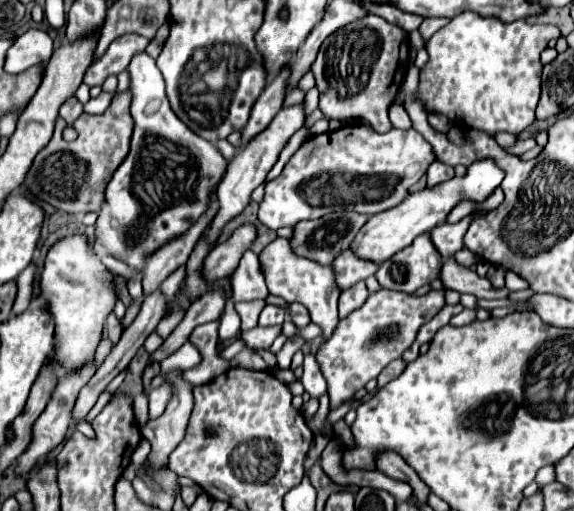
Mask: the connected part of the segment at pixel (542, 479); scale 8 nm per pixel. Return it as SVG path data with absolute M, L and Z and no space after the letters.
M546 465L546 467L542 467L542 469L538 471L538 475L536 475L538 491L542 491L544 485L554 483L554 481L556 481L556 469L554 469L554 465Z

